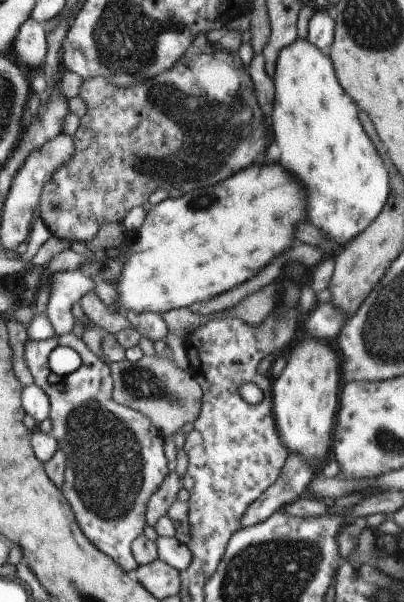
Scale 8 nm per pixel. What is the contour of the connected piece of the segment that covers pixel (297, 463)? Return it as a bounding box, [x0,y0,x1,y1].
[243,453,314,527]

